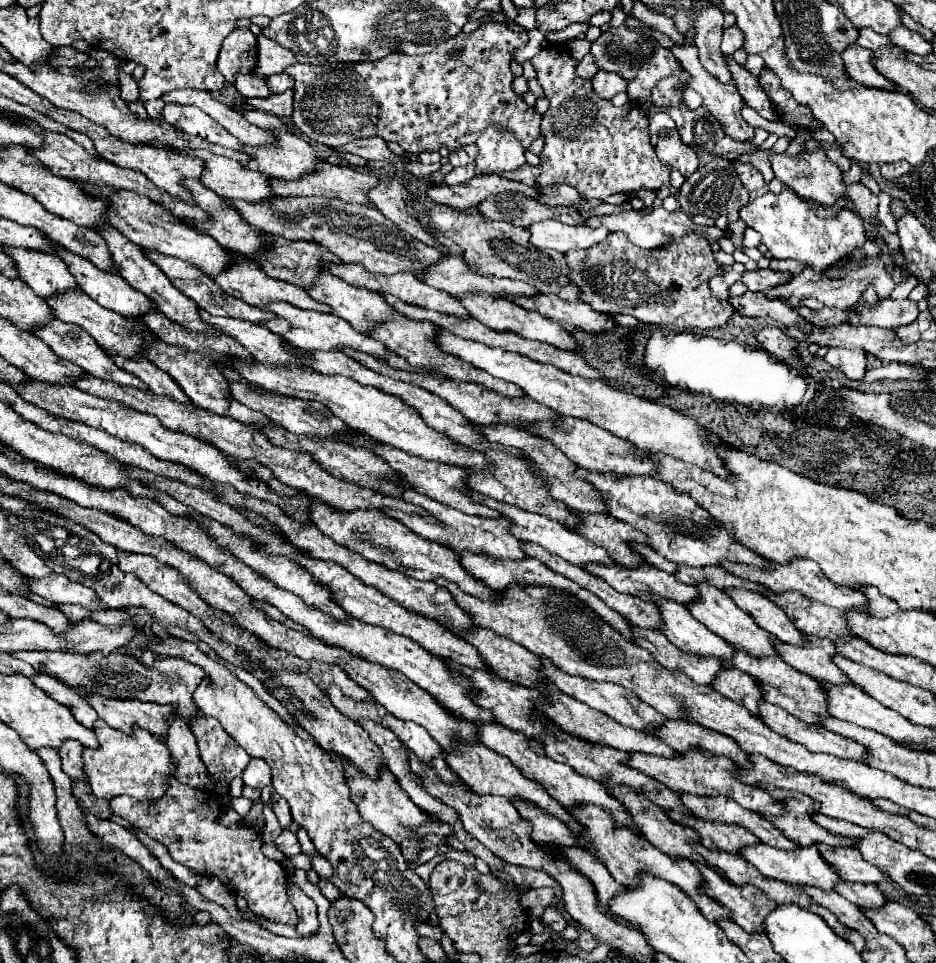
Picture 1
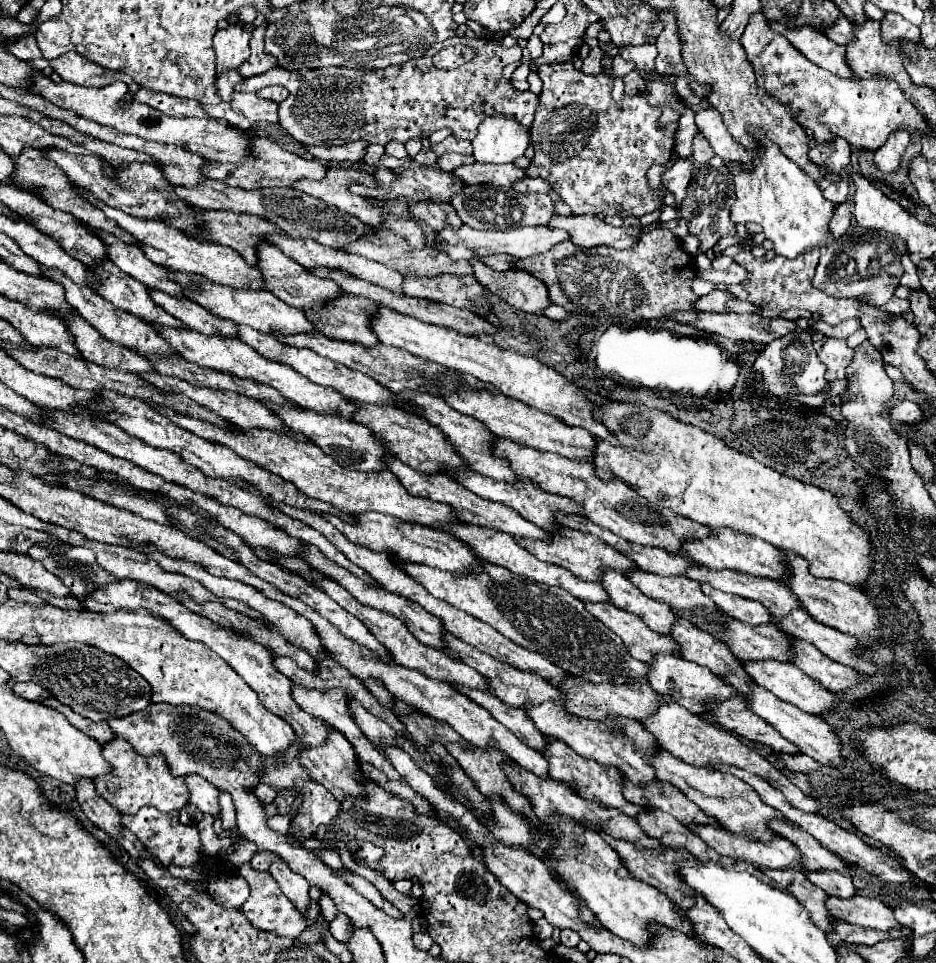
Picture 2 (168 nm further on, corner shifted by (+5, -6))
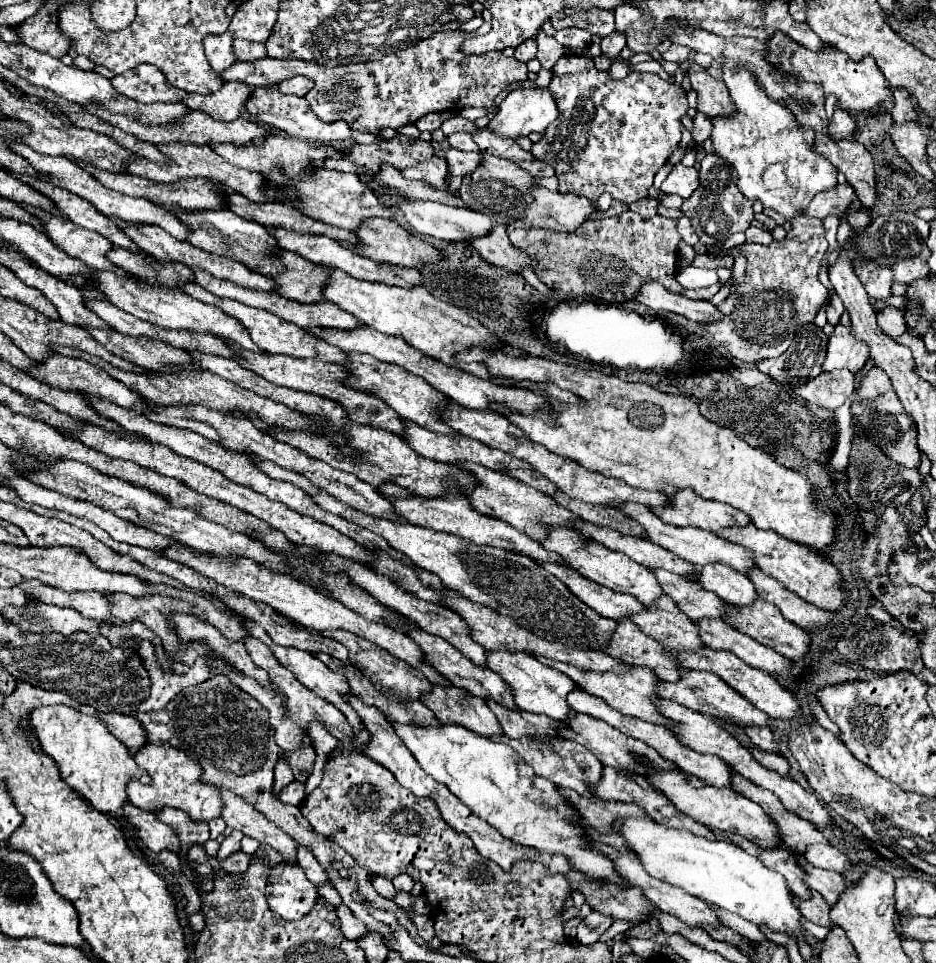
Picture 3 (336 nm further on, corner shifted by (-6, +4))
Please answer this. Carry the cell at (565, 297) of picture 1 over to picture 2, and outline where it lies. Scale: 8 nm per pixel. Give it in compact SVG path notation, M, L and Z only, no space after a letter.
M477 258L471 260L471 266L479 284L521 312L543 316L543 310L551 304L547 300L547 286L529 272L497 272Z

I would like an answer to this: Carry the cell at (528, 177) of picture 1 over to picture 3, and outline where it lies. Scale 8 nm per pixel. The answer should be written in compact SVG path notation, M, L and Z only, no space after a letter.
M448 150L446 154L446 162L448 162L448 184L452 190L458 190L462 184L462 178L466 174L470 174L470 170L474 170L480 162L482 162L482 154L480 152L462 152L462 150Z

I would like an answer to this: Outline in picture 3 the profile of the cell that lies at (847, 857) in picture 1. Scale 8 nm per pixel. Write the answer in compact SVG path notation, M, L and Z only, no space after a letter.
M730 772L730 776L732 776L730 784L732 784L734 792L760 804L762 810L766 810L766 814L770 818L774 818L774 822L778 822L778 828L782 830L782 842L788 848L804 854L810 844L826 844L828 842L808 820L786 810L780 804L780 800L774 798L774 794L770 794L770 790L762 790L760 786L754 786L752 782L748 782L746 778L742 778L736 772Z

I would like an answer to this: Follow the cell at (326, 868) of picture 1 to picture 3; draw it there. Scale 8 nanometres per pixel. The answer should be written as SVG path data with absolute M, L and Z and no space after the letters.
M346 904L338 906L336 912L338 912L340 928L342 928L342 934L346 936L346 940L354 940L354 942L358 942L358 938L362 938L362 936L368 934L368 928L366 928L358 918L354 918L354 914L350 912L350 908L348 908Z

